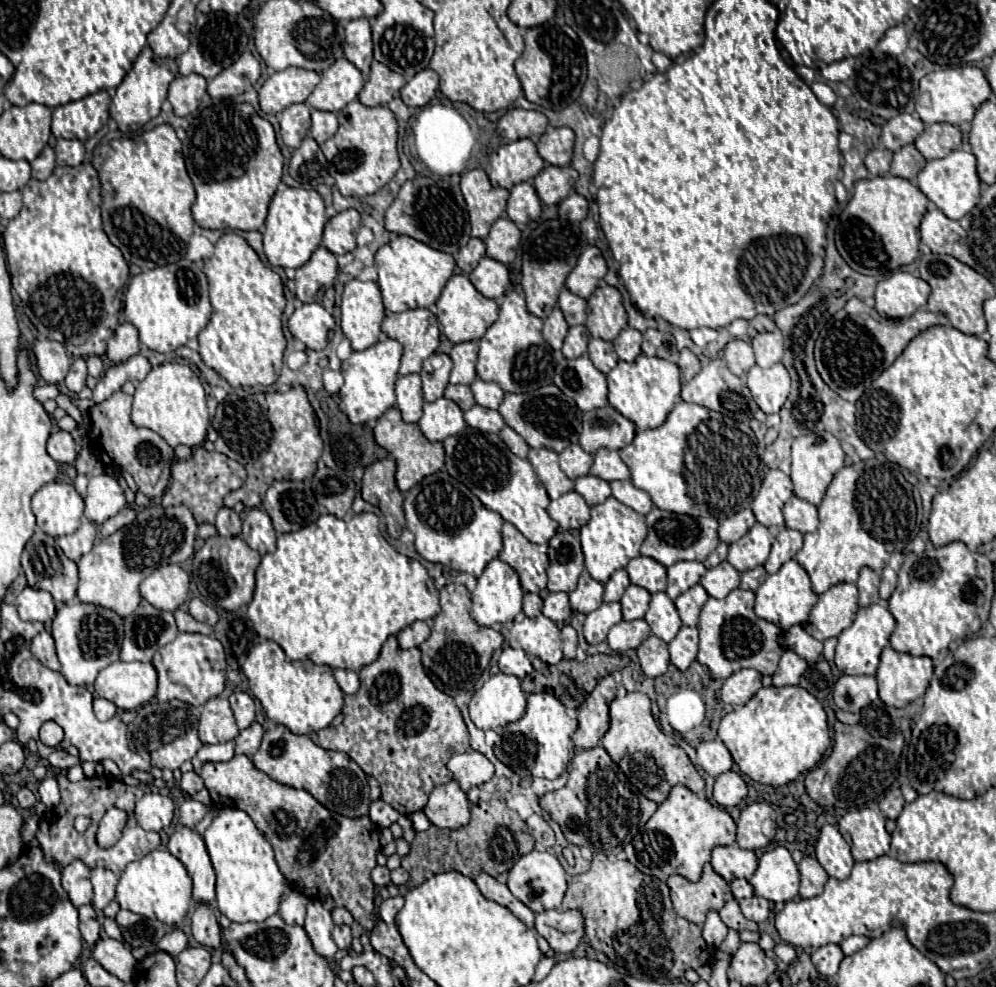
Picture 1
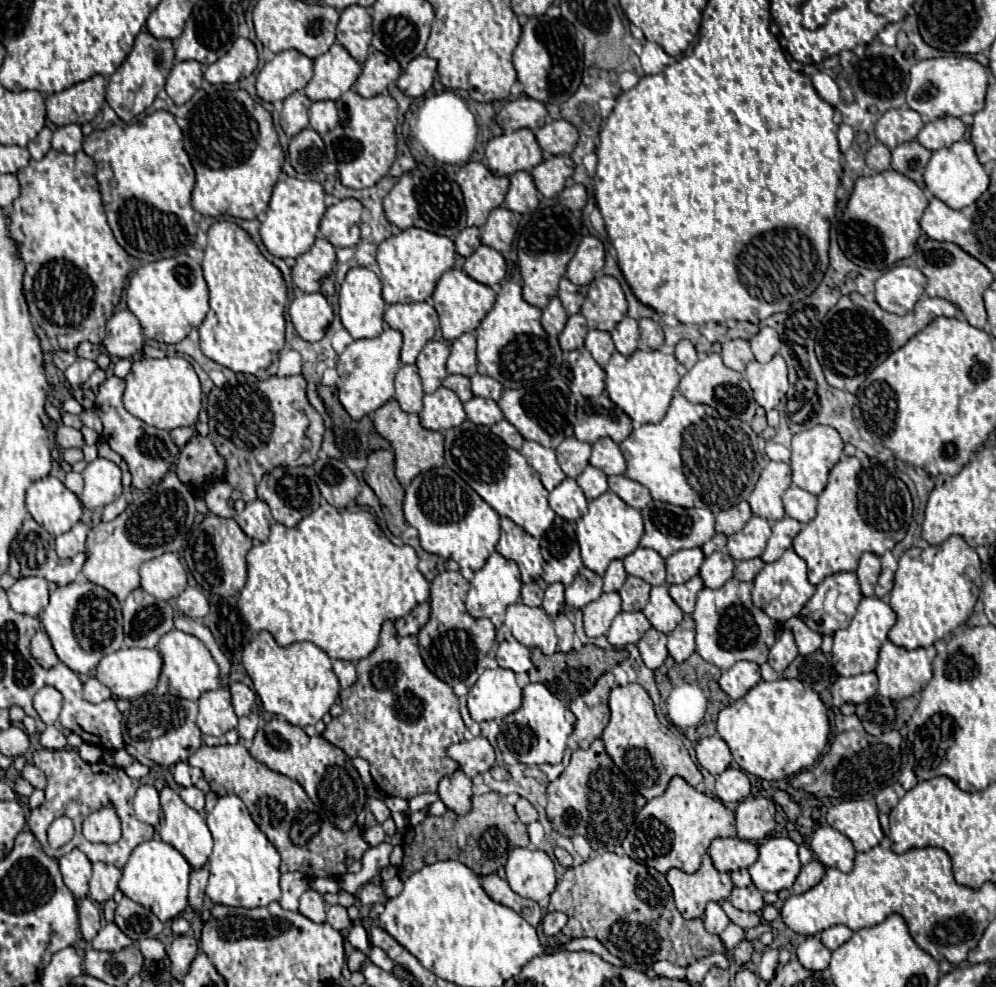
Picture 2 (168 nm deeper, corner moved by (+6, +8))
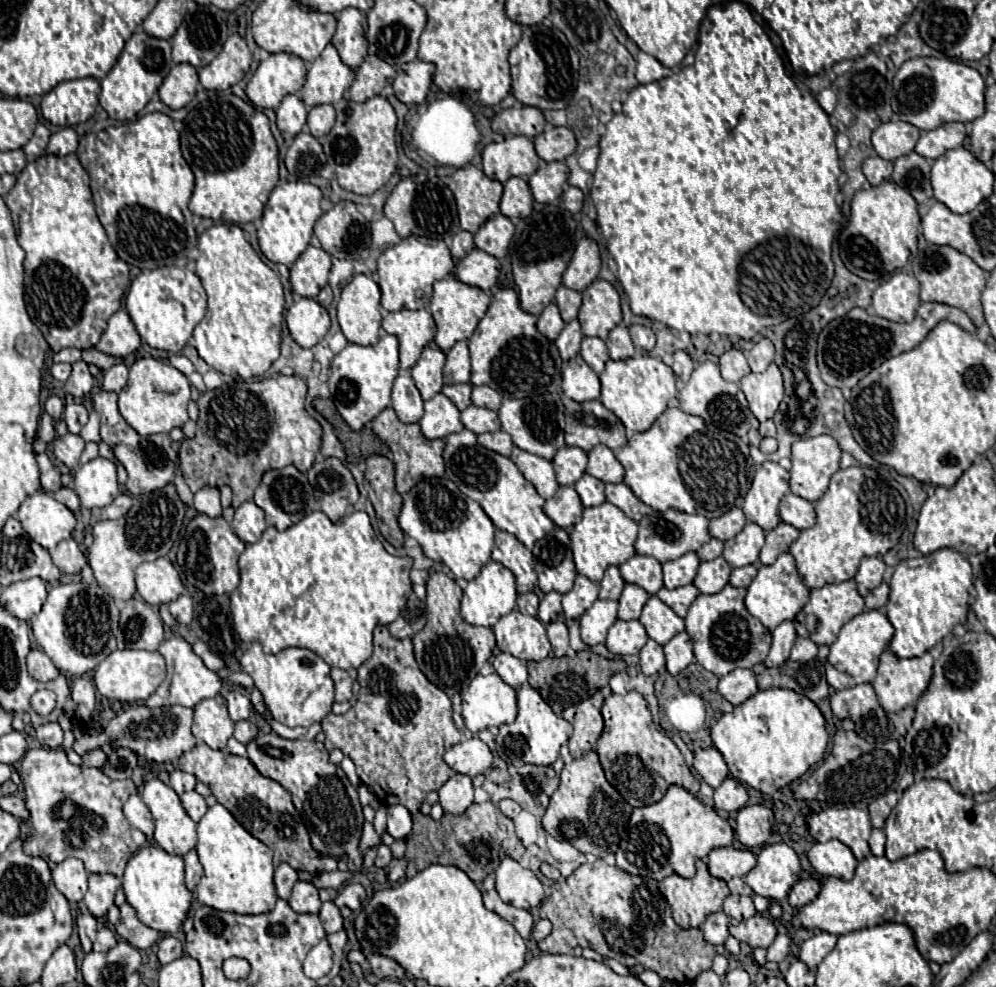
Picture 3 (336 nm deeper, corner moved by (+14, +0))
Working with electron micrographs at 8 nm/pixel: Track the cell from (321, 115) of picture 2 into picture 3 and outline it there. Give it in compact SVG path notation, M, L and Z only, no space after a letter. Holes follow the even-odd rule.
M317 105L309 111L309 117L307 117L307 125L309 125L309 131L313 137L325 137L331 127L335 123L335 109L333 105Z

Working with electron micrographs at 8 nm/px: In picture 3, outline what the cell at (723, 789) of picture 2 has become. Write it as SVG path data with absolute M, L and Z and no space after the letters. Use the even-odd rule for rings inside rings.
M725 779L721 787L715 789L715 809L739 811L741 807L745 807L747 799L749 795L737 779Z

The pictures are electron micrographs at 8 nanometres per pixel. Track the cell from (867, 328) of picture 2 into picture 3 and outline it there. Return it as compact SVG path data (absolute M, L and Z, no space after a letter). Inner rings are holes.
M921 303L911 323L893 323L889 319L869 315L865 309L851 309L845 317L831 321L819 335L817 361L819 361L821 377L831 387L851 389L859 383L859 379L863 379L871 369L879 367L891 355L899 355L899 353L905 353L917 347L927 337L927 333L939 321L945 321L945 319L963 327L969 333L977 331L977 327L973 325L973 321L967 317L965 311L943 305L943 303Z

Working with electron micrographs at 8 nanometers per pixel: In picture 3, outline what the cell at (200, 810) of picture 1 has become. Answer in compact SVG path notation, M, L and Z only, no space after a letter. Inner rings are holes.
M187 791L187 793L183 793L183 795L181 795L181 803L183 803L187 815L189 815L195 823L197 823L197 821L205 815L205 811L207 811L207 803L205 803L205 799L203 799L197 791Z

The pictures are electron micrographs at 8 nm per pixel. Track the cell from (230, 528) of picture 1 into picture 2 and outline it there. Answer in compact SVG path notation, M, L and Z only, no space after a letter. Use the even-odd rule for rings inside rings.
M219 481L215 485L209 487L209 491L205 493L205 503L209 507L211 513L219 515L219 517L235 517L235 507L231 501L231 487L225 481Z

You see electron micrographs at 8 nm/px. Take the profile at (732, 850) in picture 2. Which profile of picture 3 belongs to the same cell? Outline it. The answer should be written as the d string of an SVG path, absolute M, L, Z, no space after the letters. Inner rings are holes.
M723 847L723 849L713 849L707 857L709 873L723 881L729 881L733 877L745 877L755 865L757 857L749 849Z

